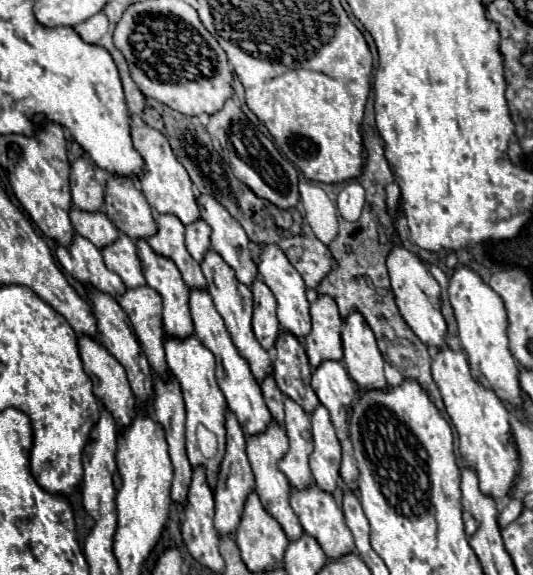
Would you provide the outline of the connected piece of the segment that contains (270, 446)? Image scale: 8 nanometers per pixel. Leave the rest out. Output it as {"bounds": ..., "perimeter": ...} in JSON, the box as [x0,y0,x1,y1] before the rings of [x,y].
{"bounds":[246,420,302,540],"perimeter":[[[272,420],[264,432],[254,434],[254,436],[246,436],[246,452],[248,452],[250,464],[252,464],[252,472],[254,472],[254,478],[256,478],[256,494],[260,496],[260,502],[268,510],[268,514],[272,514],[280,522],[280,526],[284,528],[286,536],[290,540],[296,540],[302,534],[302,526],[298,522],[296,512],[290,508],[290,502],[288,502],[288,498],[290,498],[290,482],[278,470],[278,460],[286,454],[286,450],[288,450],[288,436],[286,436],[284,428],[276,420]]]}

